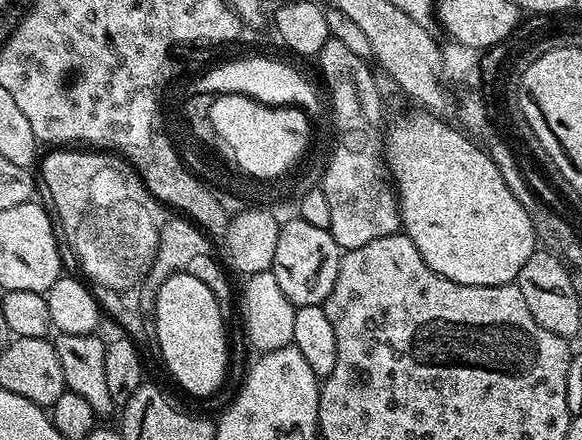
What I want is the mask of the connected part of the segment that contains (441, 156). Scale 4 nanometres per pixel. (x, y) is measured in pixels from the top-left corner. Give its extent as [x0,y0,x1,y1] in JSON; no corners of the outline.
[385,110,537,286]

